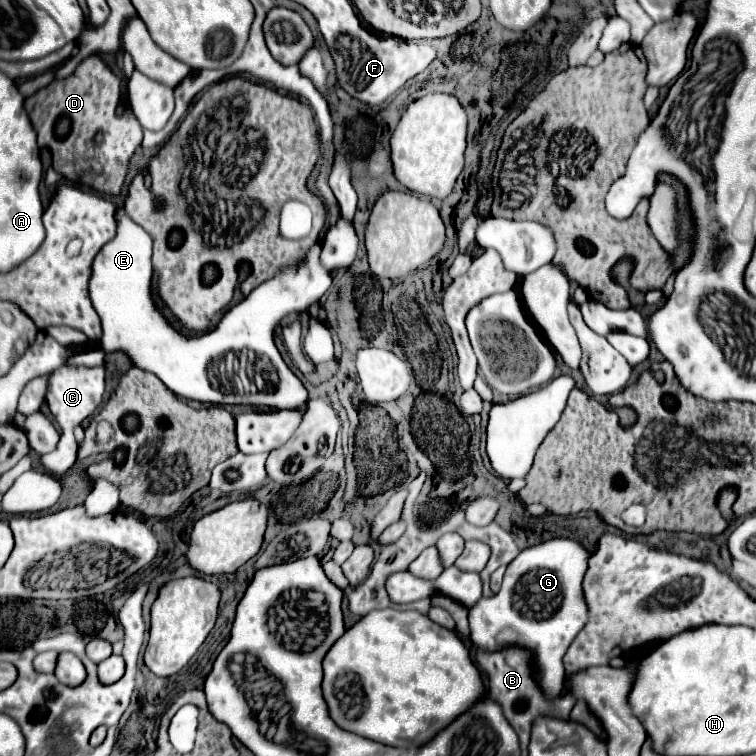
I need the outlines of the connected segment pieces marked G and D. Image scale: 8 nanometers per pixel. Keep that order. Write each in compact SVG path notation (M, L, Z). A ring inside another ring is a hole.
M552 538L522 550L506 568L502 588L492 598L480 598L468 610L470 638L476 646L496 650L498 634L510 626L522 638L522 646L530 648L536 658L540 684L548 694L560 694L564 684L562 658L584 628L588 606L584 602L582 580L588 570L592 552L570 538Z
M92 54L84 58L74 74L70 74L64 80L54 80L52 84L40 88L36 94L26 98L26 110L28 116L38 132L38 146L48 148L52 154L52 168L60 172L64 178L68 178L74 184L90 186L98 192L118 196L122 192L122 186L126 182L128 170L130 170L130 158L136 152L136 148L142 144L142 126L136 116L132 116L132 108L128 104L126 94L122 92L120 78L100 60L98 54ZM124 106L124 112L118 116L116 108Z

